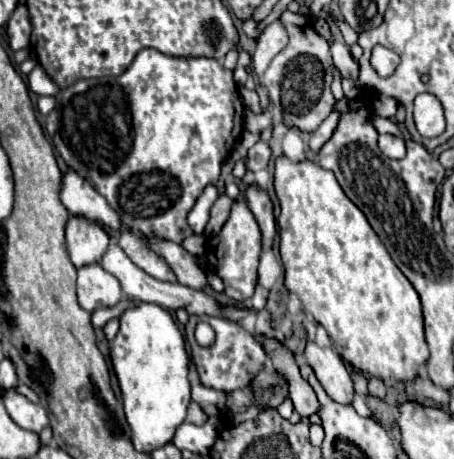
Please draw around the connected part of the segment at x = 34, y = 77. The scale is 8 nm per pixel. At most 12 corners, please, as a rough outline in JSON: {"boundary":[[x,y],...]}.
{"boundary":[[36,66],[30,88],[38,96],[56,96],[58,84]]}

